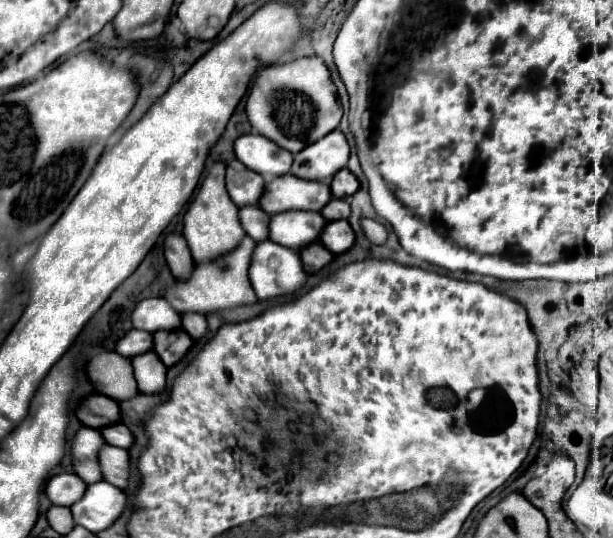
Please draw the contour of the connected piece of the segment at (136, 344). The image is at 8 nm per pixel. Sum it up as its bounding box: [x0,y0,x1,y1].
[117,329,153,357]

